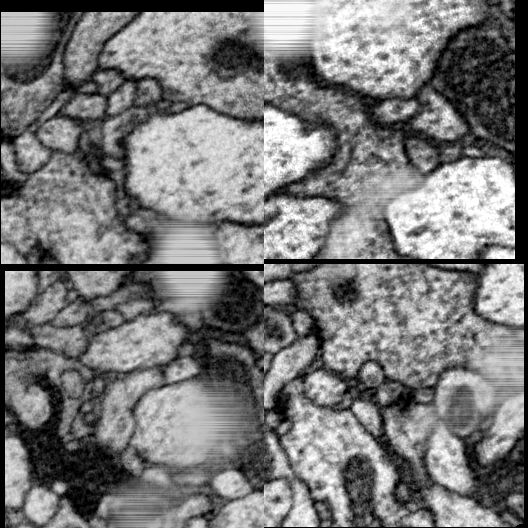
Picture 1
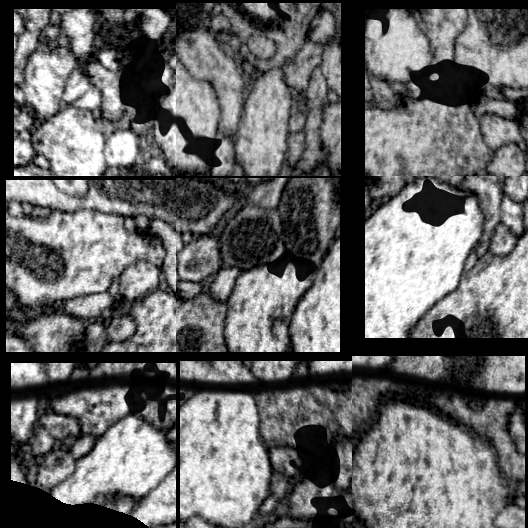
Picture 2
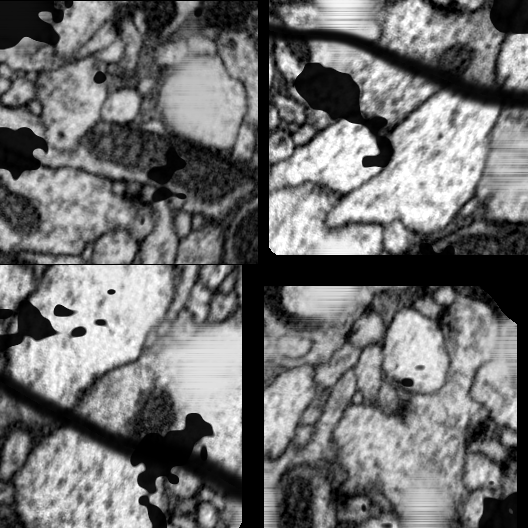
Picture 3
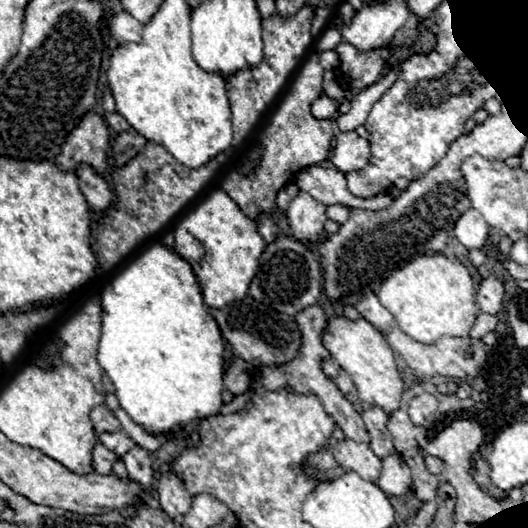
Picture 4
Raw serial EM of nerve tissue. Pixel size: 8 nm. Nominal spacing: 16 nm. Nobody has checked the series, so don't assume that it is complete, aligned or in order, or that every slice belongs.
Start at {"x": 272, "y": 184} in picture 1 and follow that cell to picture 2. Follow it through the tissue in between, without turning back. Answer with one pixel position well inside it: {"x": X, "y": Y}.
{"x": 407, "y": 256}

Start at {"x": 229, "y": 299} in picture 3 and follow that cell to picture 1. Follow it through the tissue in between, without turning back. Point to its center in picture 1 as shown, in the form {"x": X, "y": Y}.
{"x": 107, "y": 80}

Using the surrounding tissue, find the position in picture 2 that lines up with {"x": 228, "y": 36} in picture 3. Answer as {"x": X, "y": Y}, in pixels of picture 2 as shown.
{"x": 184, "y": 37}

